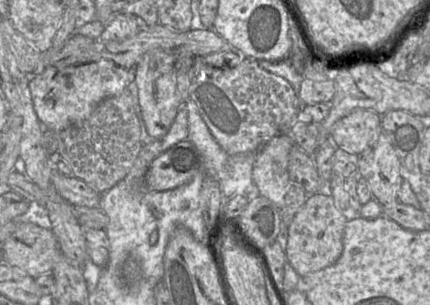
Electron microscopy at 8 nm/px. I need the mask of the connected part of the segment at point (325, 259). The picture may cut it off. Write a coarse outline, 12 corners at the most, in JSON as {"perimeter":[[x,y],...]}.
{"perimeter":[[309,195],[288,227],[300,277],[333,265],[347,218],[331,196]]}

